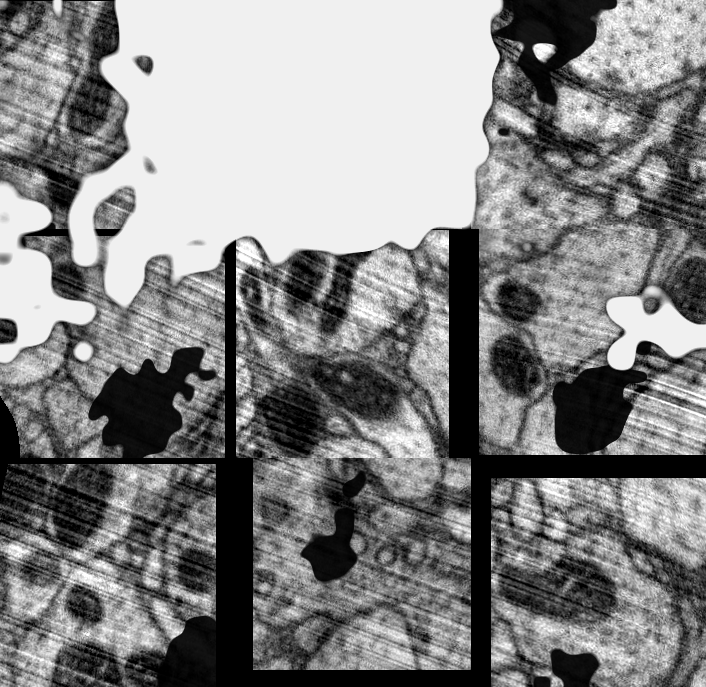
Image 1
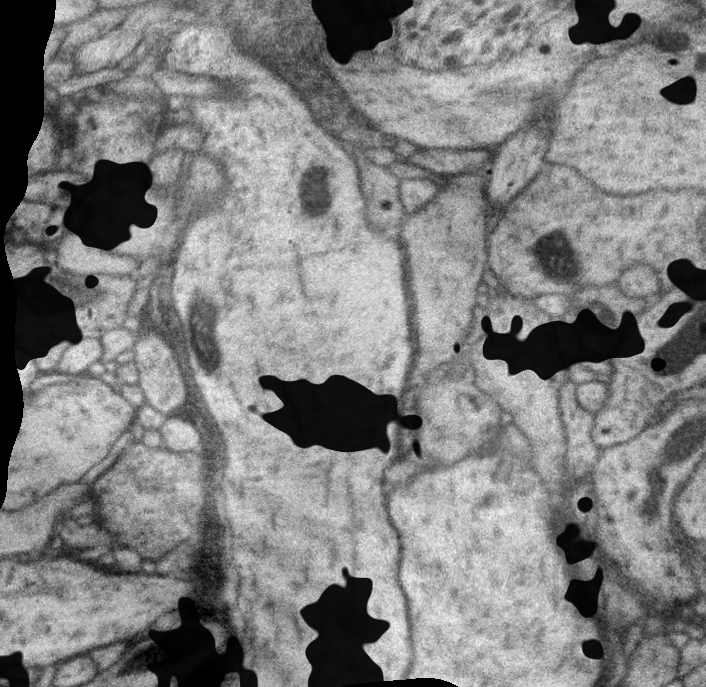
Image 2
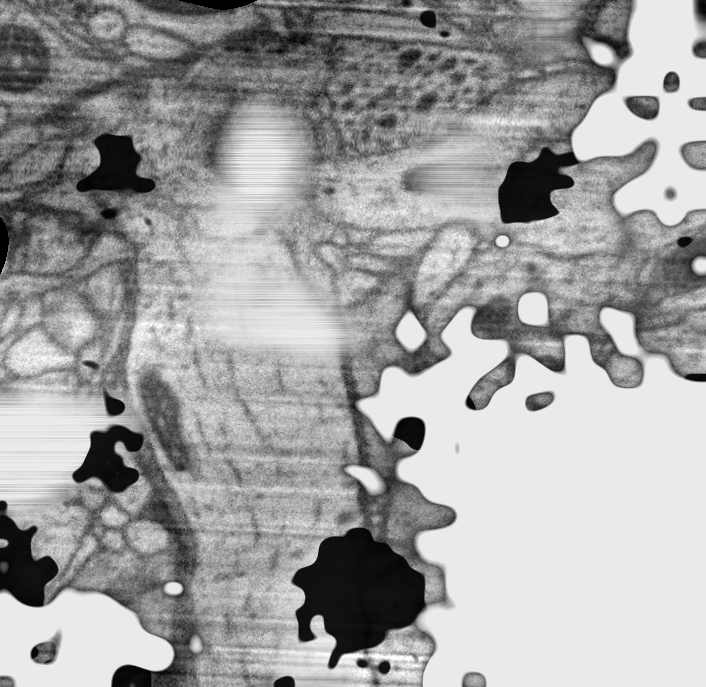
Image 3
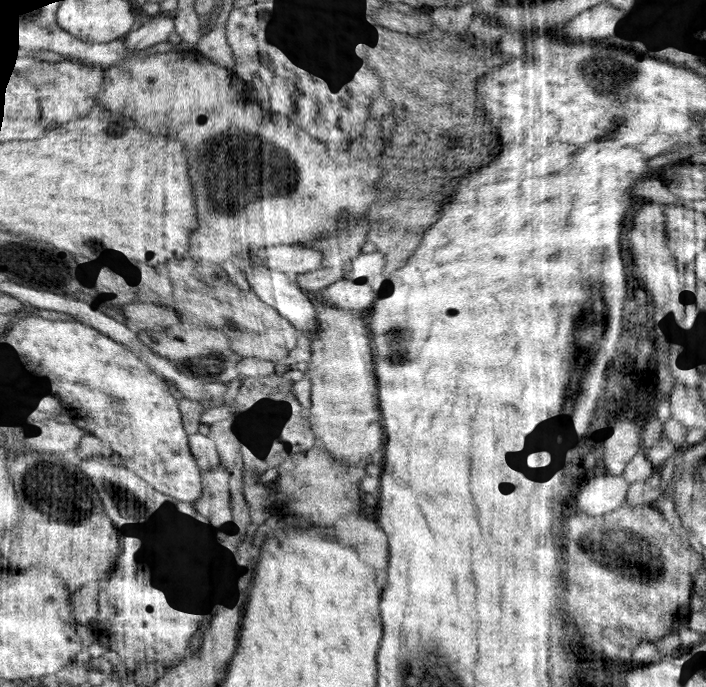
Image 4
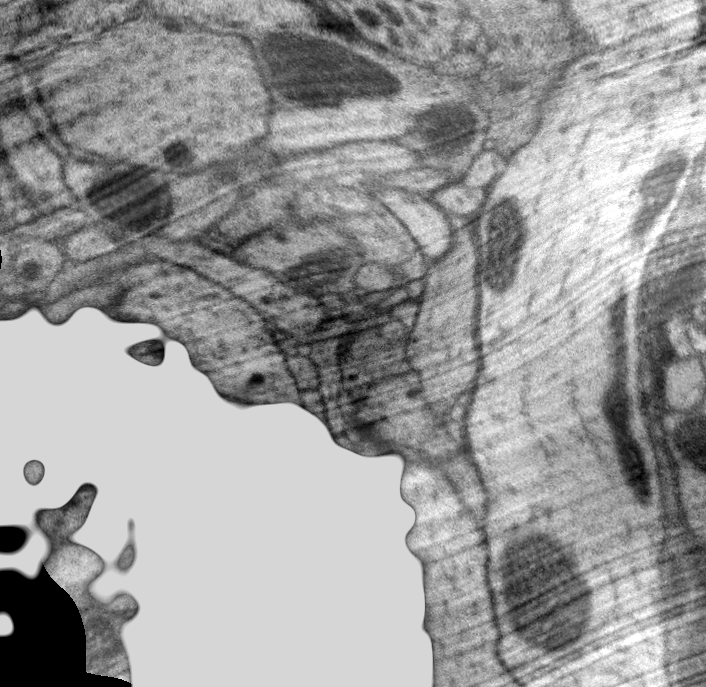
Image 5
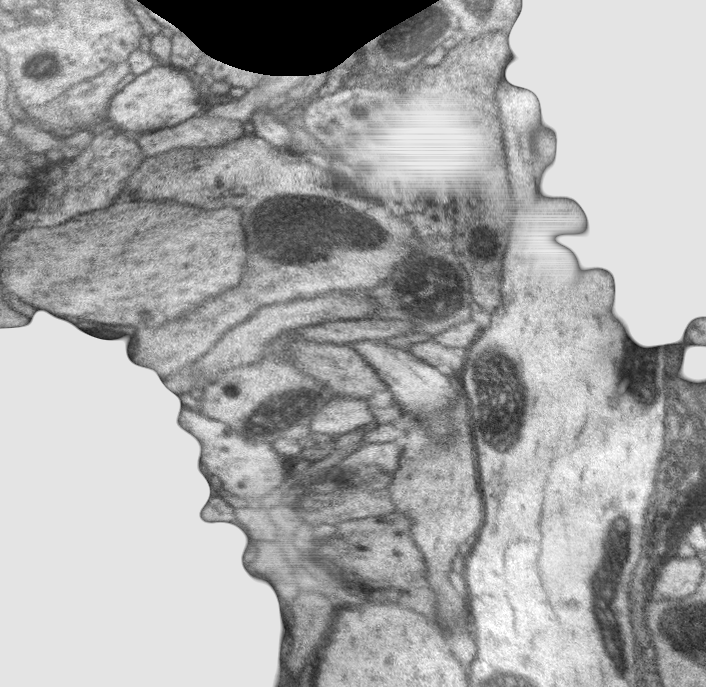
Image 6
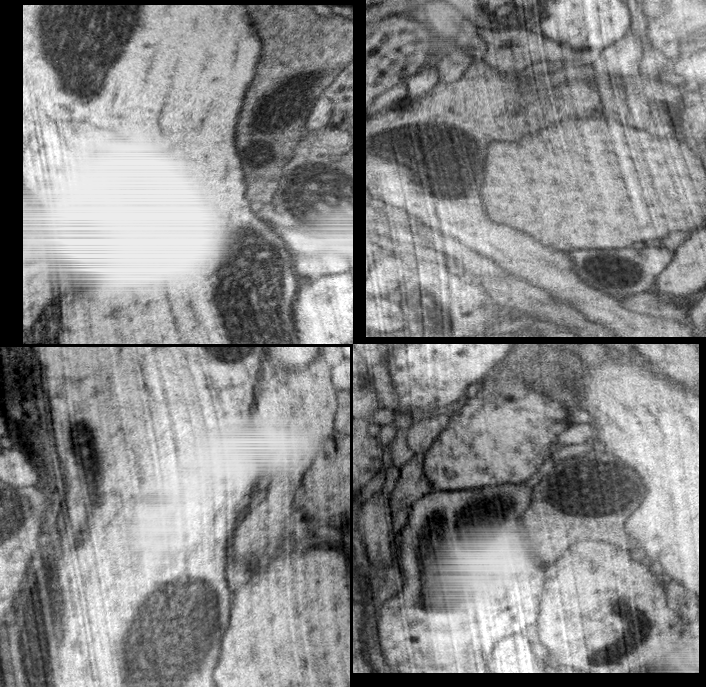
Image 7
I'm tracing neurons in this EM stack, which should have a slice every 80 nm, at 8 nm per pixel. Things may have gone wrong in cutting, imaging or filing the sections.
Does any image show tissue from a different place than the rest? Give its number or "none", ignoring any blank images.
1

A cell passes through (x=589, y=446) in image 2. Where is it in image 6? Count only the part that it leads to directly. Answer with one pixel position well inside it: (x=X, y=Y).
(x=271, y=563)

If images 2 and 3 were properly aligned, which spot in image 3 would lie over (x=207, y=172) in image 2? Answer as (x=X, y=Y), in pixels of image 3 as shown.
(x=154, y=277)

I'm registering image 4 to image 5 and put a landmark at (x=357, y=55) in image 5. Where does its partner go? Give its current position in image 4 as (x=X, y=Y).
(x=271, y=138)

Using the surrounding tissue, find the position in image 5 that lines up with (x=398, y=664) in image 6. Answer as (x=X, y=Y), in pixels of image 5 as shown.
(x=420, y=542)

